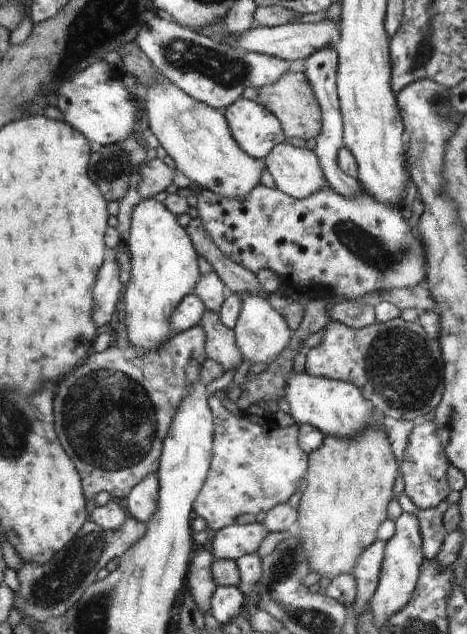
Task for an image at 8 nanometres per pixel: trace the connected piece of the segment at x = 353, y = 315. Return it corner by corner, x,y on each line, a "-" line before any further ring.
357,301
334,303
327,312
329,312
330,322
339,322
353,329
365,328
376,321
373,306

